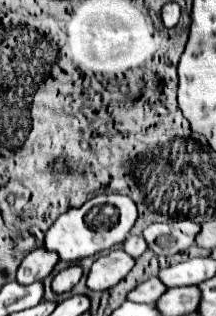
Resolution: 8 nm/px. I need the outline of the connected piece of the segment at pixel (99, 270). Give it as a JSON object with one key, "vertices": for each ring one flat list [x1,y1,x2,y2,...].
{"vertices":[[115,247,103,253,91,267,87,277,87,287,93,291,107,291,117,285,135,265,135,259,123,251,123,247]]}

